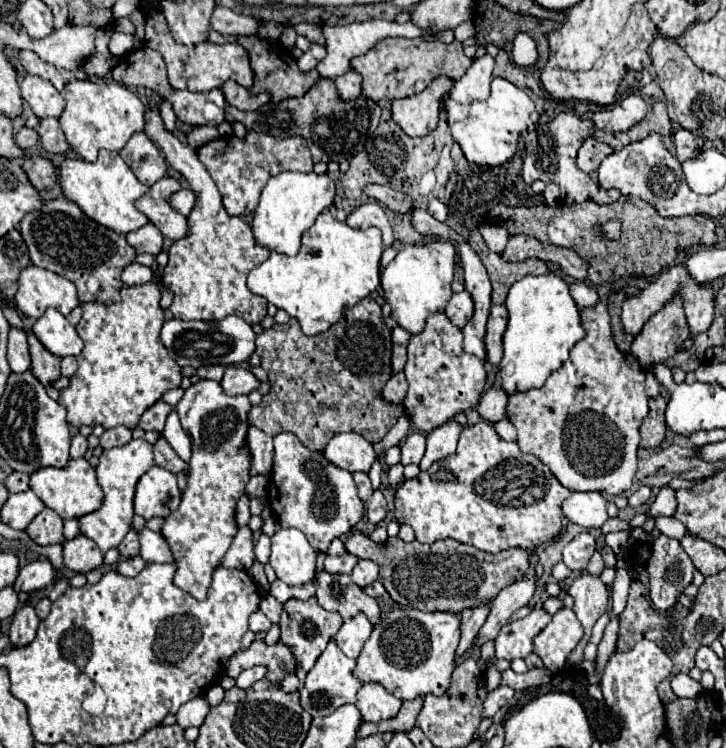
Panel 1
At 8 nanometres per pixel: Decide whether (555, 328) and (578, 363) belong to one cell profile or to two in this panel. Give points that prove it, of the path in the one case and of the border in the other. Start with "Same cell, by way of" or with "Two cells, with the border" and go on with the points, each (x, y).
Two cells, with the border (531, 391), (532, 389), (541, 389), (544, 386), (548, 377), (554, 371), (560, 369), (569, 359), (570, 349), (586, 335), (580, 321), (579, 309)

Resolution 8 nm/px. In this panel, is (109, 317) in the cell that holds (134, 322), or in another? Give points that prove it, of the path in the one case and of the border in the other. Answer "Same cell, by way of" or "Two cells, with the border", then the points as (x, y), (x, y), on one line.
Same cell, by way of (121, 321)

